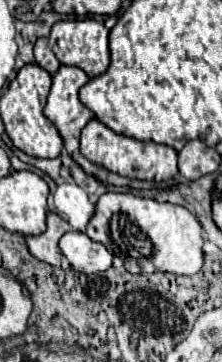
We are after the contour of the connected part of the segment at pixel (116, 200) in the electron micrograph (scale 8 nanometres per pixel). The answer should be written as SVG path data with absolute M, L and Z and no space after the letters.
M104 193L96 203L96 213L88 223L86 235L102 243L112 255L122 257L130 273L174 273L194 275L204 265L204 237L200 221L182 205L160 203L132 193Z

